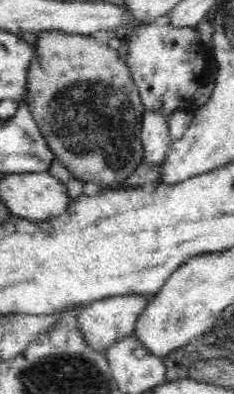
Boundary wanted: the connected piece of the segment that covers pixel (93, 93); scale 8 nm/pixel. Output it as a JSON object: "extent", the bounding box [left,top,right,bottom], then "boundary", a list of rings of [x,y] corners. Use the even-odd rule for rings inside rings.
{"extent":[26,31,146,188],"boundary":[[[41,31],[33,46],[37,48],[37,55],[27,73],[26,101],[47,145],[71,175],[84,183],[93,181],[102,188],[121,185],[143,160],[141,123],[146,109],[129,66],[118,50],[91,35]],[[73,105],[77,105],[77,113],[71,111],[75,109]]]}

